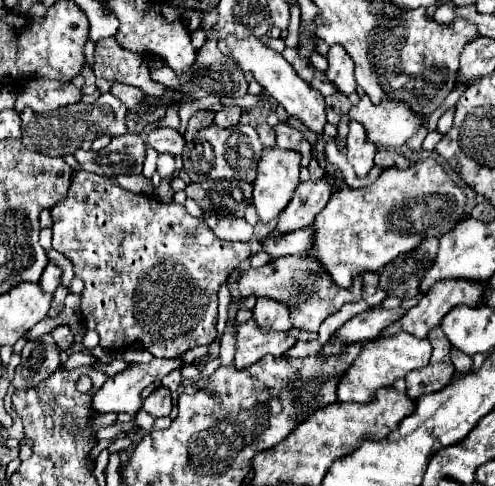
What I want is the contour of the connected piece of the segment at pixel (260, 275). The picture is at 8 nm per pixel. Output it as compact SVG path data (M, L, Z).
M301 254L301 256L285 256L285 258L275 258L271 262L267 262L261 268L249 268L245 272L239 274L239 292L241 296L267 296L279 302L285 302L287 306L293 308L293 324L295 328L307 330L307 332L317 332L321 322L335 314L337 310L341 310L343 304L347 302L357 302L361 300L361 288L363 288L363 280L361 276L355 276L355 284L347 290L337 288L329 274L321 270L321 266L311 260L309 256Z

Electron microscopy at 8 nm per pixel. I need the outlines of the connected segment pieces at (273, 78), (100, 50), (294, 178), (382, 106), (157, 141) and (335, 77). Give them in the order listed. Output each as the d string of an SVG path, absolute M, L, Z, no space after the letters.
M229 36L227 40L219 42L219 48L221 48L221 52L227 52L227 54L237 62L237 66L239 66L241 70L253 72L255 80L265 88L265 92L267 92L275 102L279 102L279 104L287 110L289 116L301 120L301 122L303 122L309 130L313 130L315 134L321 134L321 132L323 132L323 126L327 124L327 118L325 118L325 100L323 100L323 96L321 96L317 90L313 90L309 84L305 84L305 82L297 76L297 72L293 70L293 66L291 66L279 52L275 52L275 50L269 48L269 46L265 46L261 40L255 40L253 36L249 36L249 38L243 40L243 42L239 42L239 40L235 40L233 36Z
M103 38L95 42L93 58L93 74L97 78L97 88L101 90L101 94L109 92L115 82L135 86L143 90L143 94L165 94L163 84L155 84L149 78L147 58L121 48L115 38Z
M277 146L263 148L253 190L253 204L261 222L271 222L289 204L299 184L299 162L299 152L281 150Z
M361 96L359 104L349 110L349 118L361 122L367 138L383 148L403 146L421 128L421 112L413 112L409 104L397 100L373 104L369 96Z
M153 128L147 136L147 144L157 150L159 154L163 152L169 152L169 154L181 154L183 152L183 146L185 146L185 140L183 136L173 130L173 128Z
M331 46L329 54L327 54L327 70L325 76L327 80L345 96L349 96L351 92L355 92L357 84L353 78L353 60L349 60L349 54L345 52L345 48L341 46Z

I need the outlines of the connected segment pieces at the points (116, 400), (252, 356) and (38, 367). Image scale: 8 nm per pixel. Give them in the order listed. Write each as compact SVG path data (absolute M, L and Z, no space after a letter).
M171 358L171 360L151 360L151 364L139 364L129 366L123 372L111 376L95 394L93 394L93 410L95 414L105 412L129 412L135 414L143 400L141 392L151 382L161 382L163 376L167 376L173 370L183 368L183 358Z
M255 320L239 324L235 368L247 368L267 354L283 356L297 340L287 332L265 332Z
M51 334L27 340L21 352L21 364L15 370L15 388L33 388L47 380L59 368L59 346Z

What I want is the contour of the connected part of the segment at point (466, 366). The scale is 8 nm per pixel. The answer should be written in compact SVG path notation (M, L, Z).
M455 348L451 350L451 362L453 362L453 366L455 366L457 372L469 372L471 366L473 366L471 356L467 356L467 354L463 354L463 352L455 350Z

